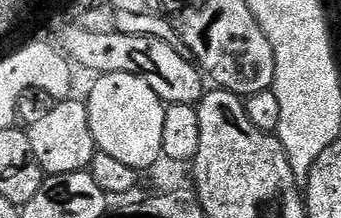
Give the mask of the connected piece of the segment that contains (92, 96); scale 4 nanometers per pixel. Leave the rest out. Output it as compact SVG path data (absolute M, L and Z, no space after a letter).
M130 72L101 74L95 80L86 101L96 149L106 152L106 156L114 156L121 164L130 164L137 172L148 172L164 153L162 131L166 103L142 76L130 76Z

